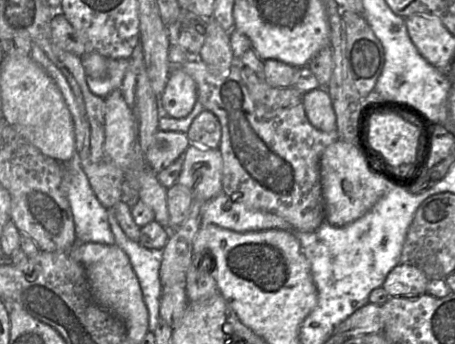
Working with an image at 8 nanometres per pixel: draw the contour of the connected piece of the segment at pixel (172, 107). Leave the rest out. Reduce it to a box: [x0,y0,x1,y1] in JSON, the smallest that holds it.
[162,67,198,119]

